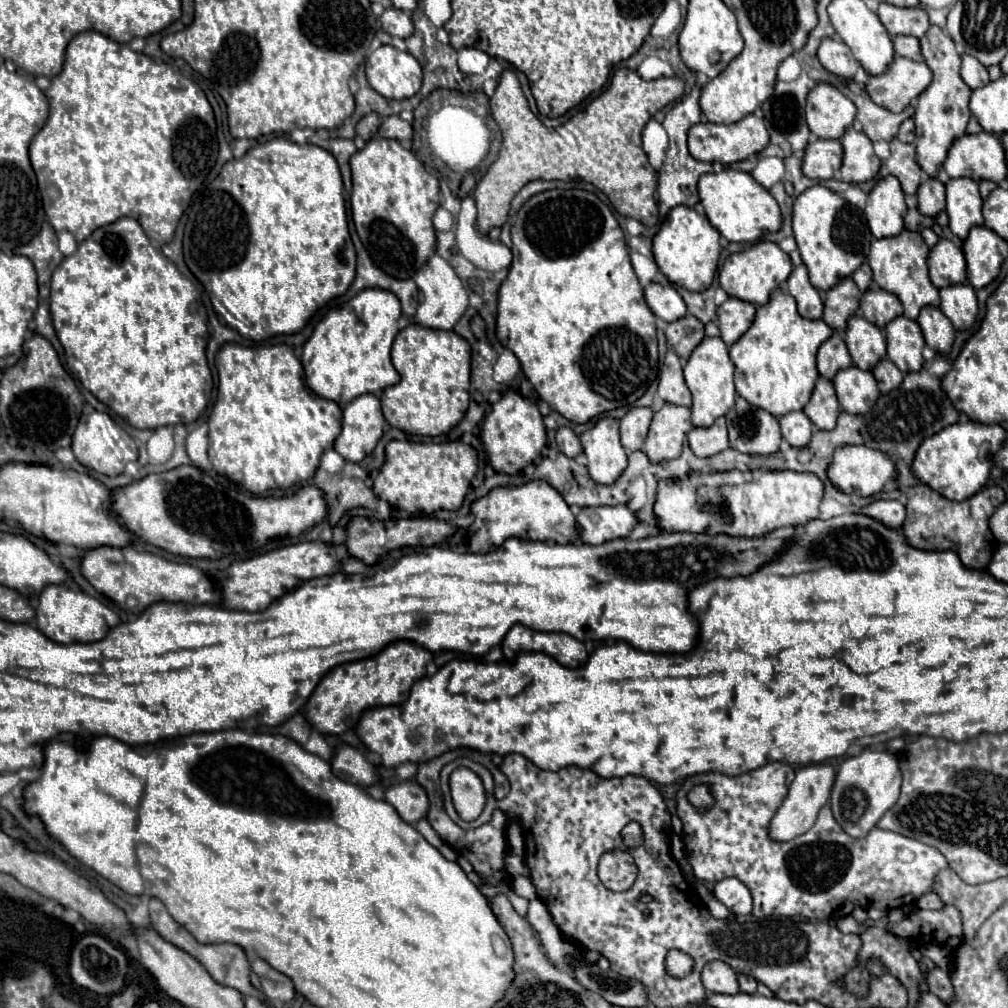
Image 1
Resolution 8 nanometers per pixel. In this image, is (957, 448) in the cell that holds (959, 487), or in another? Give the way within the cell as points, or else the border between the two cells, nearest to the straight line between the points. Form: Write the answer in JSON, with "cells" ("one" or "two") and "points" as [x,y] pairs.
{"cells":"one","points":[[951,467]]}

